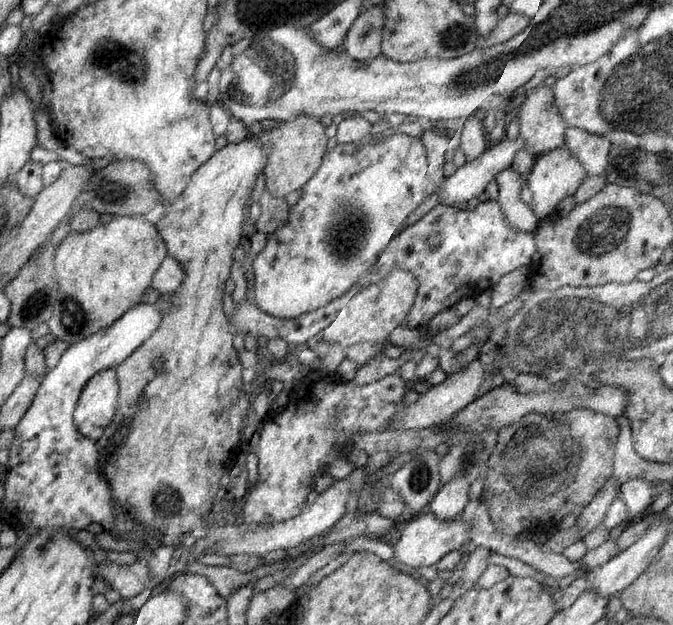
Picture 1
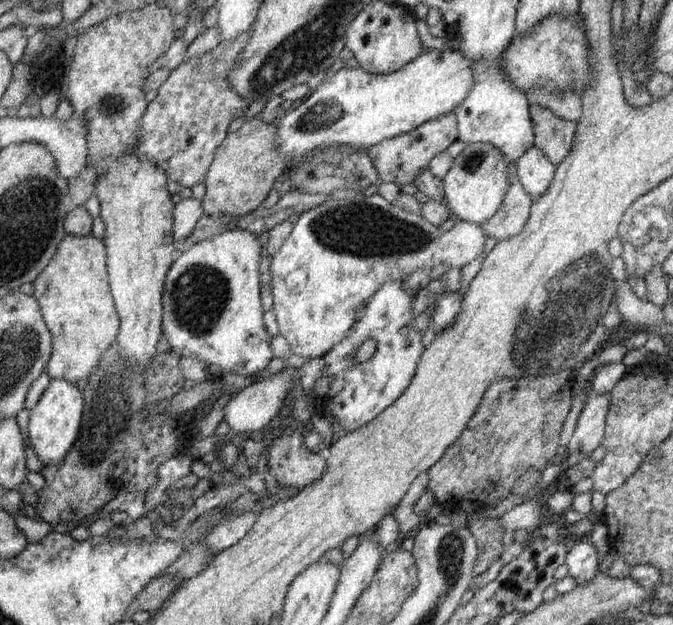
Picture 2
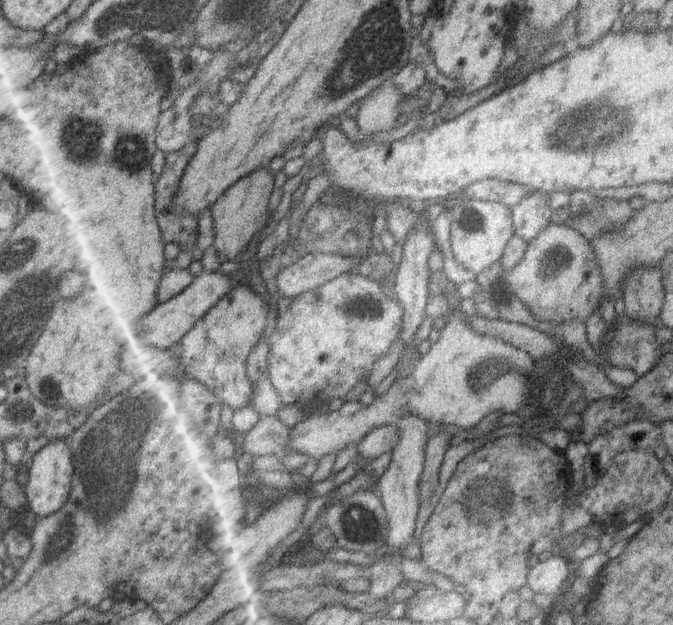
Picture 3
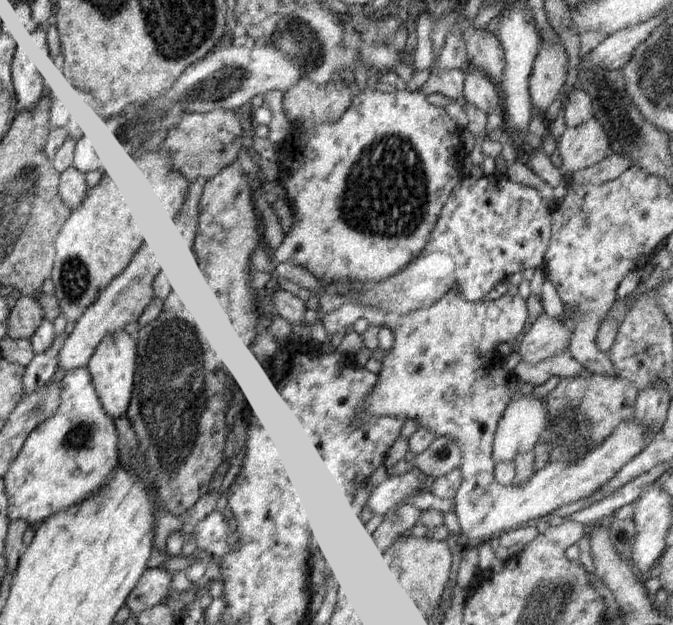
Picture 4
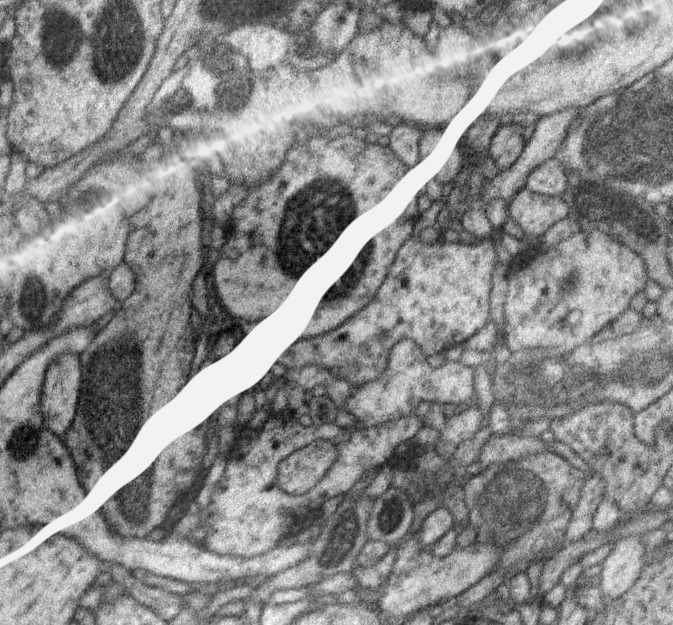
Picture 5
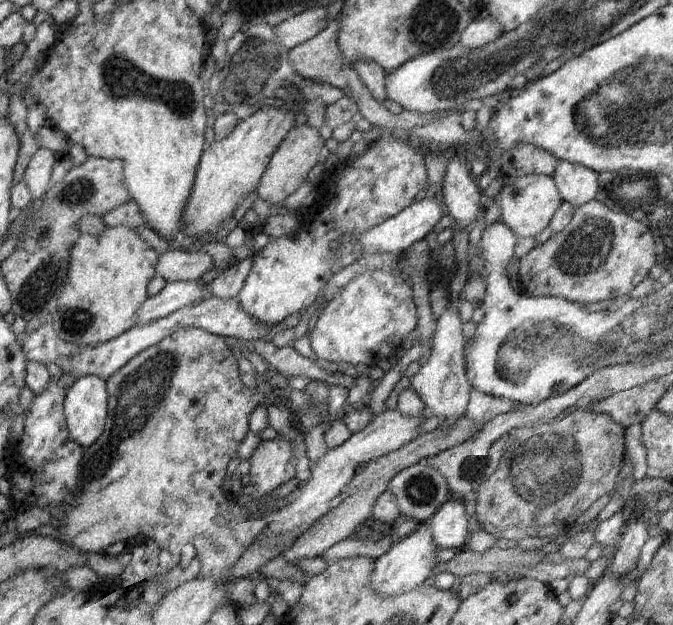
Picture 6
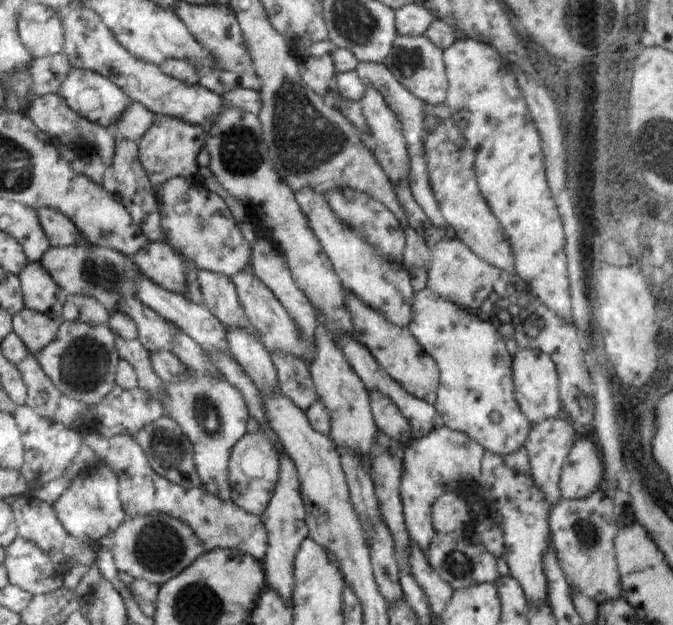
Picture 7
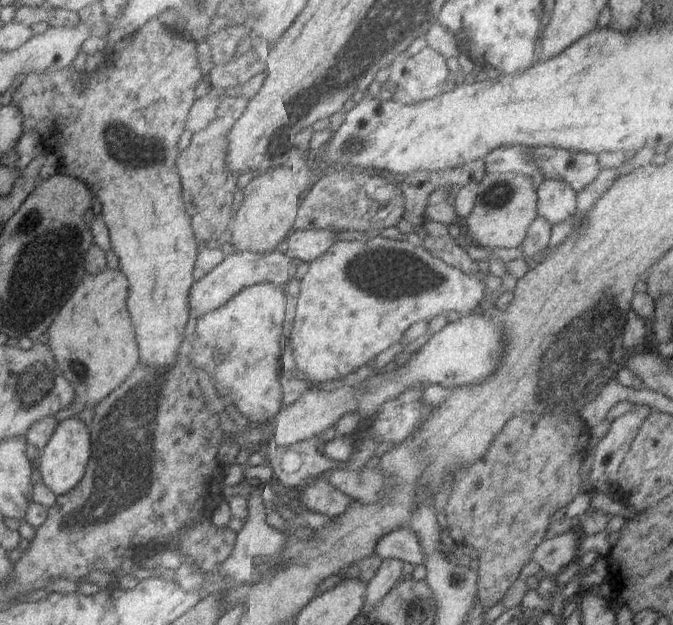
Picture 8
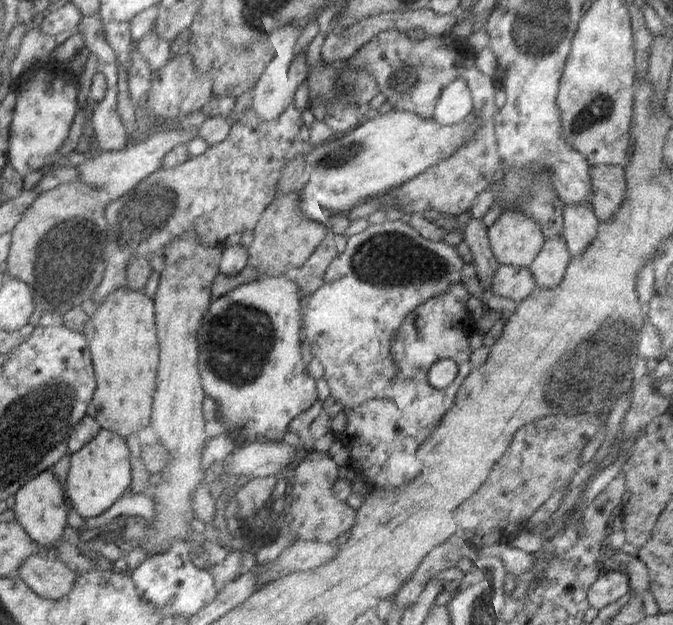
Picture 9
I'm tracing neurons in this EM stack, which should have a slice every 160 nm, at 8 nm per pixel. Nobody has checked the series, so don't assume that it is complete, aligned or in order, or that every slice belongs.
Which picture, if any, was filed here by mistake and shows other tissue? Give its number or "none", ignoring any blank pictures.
7

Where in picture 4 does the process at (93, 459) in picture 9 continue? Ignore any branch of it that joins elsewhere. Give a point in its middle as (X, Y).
(113, 368)

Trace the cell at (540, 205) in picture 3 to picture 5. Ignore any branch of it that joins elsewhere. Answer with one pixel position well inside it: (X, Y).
(548, 179)

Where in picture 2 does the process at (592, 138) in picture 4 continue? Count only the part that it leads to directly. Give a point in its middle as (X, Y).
(475, 188)

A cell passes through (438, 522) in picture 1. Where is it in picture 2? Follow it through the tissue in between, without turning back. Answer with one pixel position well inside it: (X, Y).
(308, 598)

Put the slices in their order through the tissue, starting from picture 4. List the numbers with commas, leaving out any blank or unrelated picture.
4, 5, 1, 6, 3, 8, 2, 9

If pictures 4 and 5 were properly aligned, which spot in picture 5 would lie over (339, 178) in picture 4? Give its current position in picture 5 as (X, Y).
(273, 214)

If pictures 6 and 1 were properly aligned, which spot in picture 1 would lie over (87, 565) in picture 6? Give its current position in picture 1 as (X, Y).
(91, 571)

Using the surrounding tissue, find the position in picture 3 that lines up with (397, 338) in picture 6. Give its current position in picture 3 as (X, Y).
(359, 364)

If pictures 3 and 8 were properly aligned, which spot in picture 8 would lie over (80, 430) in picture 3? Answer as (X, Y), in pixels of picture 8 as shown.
(99, 396)

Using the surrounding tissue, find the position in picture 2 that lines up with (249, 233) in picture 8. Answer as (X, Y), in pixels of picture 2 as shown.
(226, 179)

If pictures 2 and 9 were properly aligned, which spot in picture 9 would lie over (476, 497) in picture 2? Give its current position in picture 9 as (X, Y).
(504, 534)

